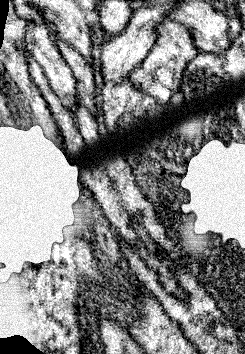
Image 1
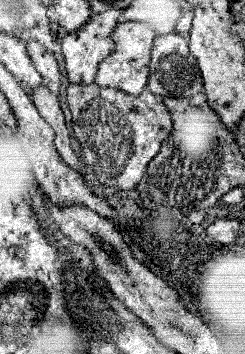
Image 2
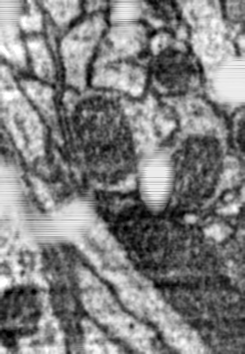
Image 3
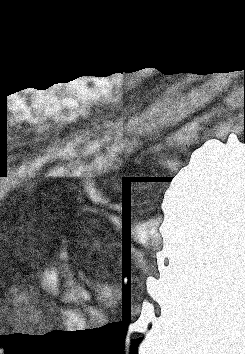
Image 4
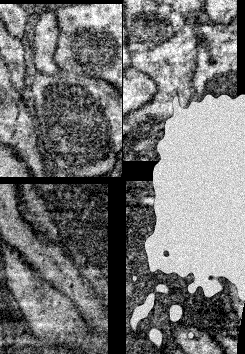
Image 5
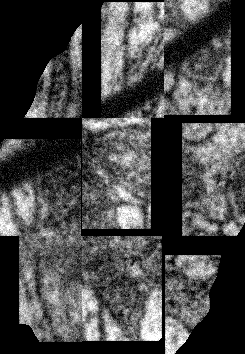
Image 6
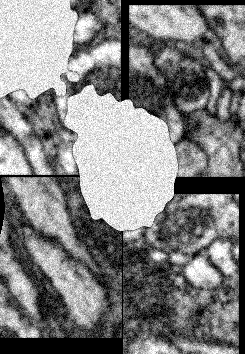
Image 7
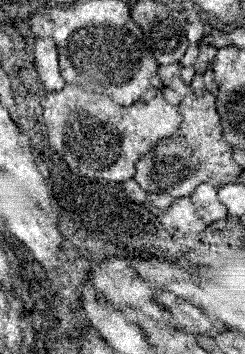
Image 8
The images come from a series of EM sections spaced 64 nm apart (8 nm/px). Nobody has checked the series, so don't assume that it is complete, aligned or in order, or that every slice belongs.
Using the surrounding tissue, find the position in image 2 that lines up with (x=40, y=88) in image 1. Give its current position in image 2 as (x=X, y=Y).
(x=17, y=105)

